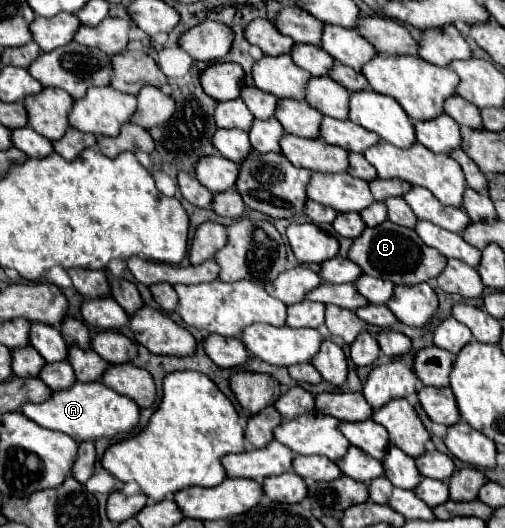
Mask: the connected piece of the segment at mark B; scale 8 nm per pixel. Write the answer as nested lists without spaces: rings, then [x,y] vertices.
[[[384,221],[382,225],[372,229],[368,227],[360,237],[356,237],[356,241],[348,251],[348,259],[354,261],[362,269],[362,273],[388,279],[394,285],[424,283],[428,279],[438,277],[446,265],[446,259],[436,249],[430,249],[428,245],[424,245],[414,229],[406,229],[390,221]]]

